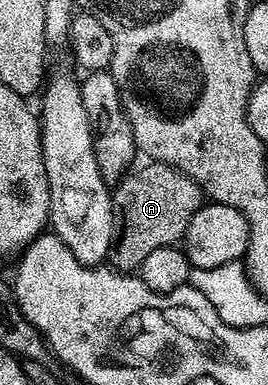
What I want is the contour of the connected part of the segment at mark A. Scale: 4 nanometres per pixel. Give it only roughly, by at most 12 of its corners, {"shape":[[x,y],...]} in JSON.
{"shape":[[149,160],[112,191],[114,270],[178,245],[203,205],[195,180]]}

